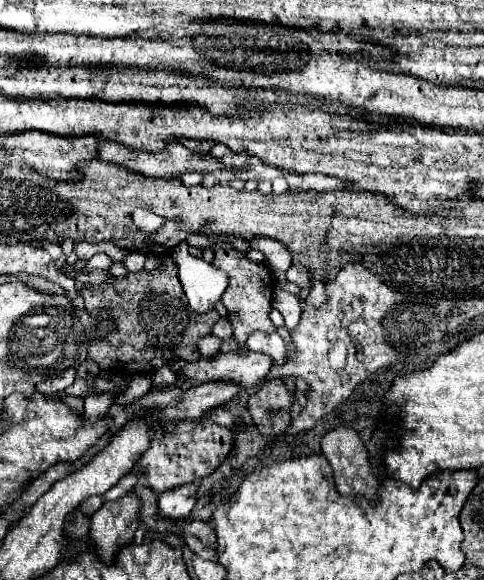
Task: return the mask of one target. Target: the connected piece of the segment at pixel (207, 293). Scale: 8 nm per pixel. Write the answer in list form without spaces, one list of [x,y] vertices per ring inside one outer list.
[[[185,243],[175,247],[171,257],[177,263],[178,277],[191,309],[197,313],[213,309],[227,289],[227,273],[203,259],[193,257]]]

